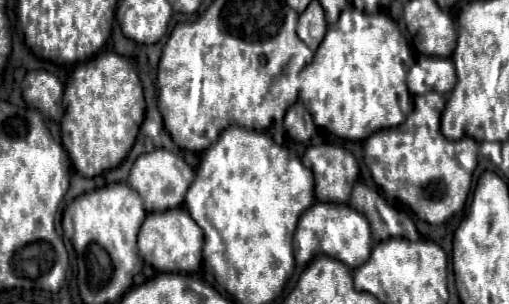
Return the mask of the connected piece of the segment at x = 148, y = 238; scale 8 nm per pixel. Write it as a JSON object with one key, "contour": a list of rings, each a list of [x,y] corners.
{"contour":[[[168,209],[148,213],[140,233],[138,233],[138,249],[146,263],[166,273],[194,273],[200,269],[202,261],[202,243],[204,233],[196,225],[196,221],[188,215],[186,209]]]}

